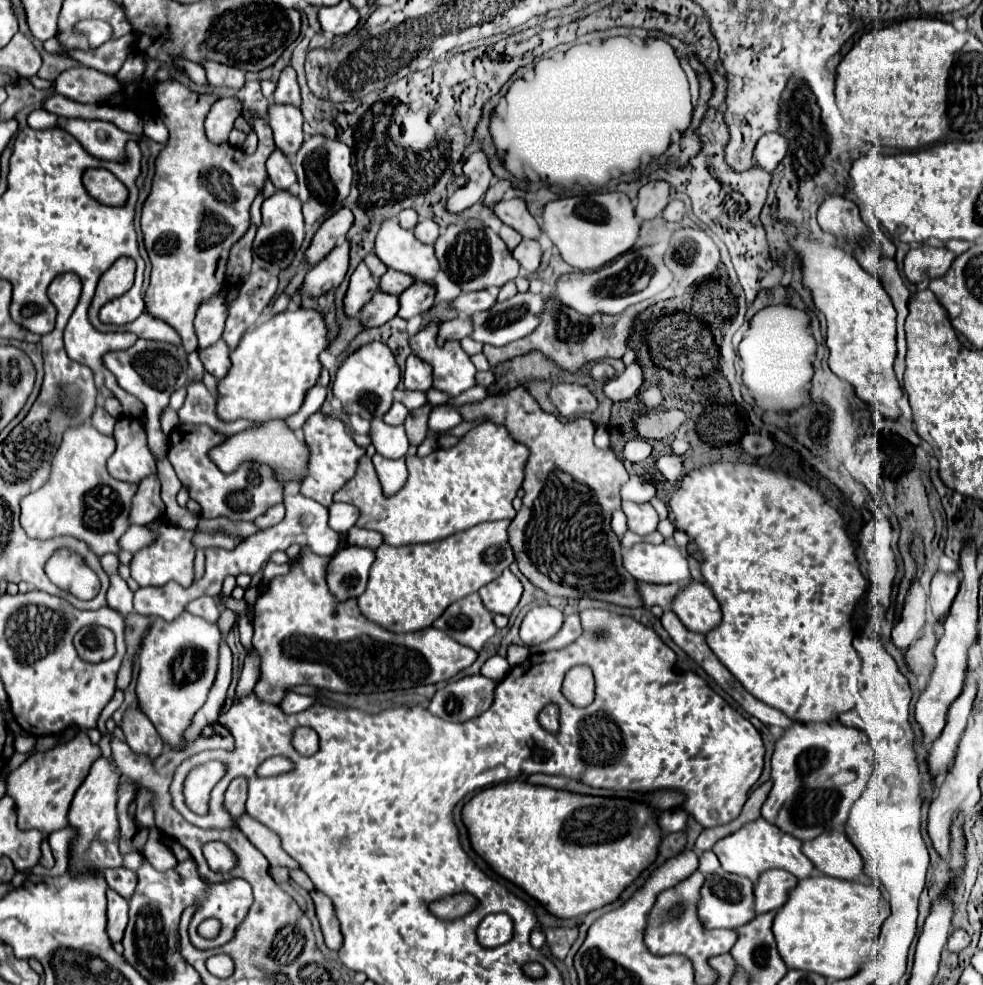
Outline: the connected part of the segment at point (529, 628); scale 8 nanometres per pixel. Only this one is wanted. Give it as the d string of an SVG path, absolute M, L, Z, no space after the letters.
M550 605L532 607L520 625L520 639L526 647L536 647L554 637L560 631L562 623L564 615L560 609Z

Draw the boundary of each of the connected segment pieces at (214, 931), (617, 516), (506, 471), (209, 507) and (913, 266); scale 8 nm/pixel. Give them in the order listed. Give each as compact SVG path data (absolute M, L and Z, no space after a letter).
M204 919L198 927L198 933L204 939L214 939L220 933L220 921L218 919Z
M616 511L614 515L612 515L612 529L614 529L614 533L618 535L618 537L622 537L624 533L626 533L626 517L624 517L624 513L622 511Z
M482 423L472 427L458 445L436 449L426 457L406 457L408 481L392 497L382 497L382 487L371 457L360 457L356 475L334 493L334 501L350 503L360 511L356 521L362 529L378 531L392 547L434 543L484 521L512 519L512 499L522 487L528 449L512 441L500 425Z
M178 425L170 433L168 461L172 463L178 479L190 487L190 499L200 503L202 517L224 515L232 521L254 521L268 507L282 503L284 485L276 479L272 467L256 461L242 463L236 473L222 473L208 457L208 451L220 445L224 439L226 435L208 425Z
M920 245L906 253L904 275L908 277L910 283L920 283L922 279L942 277L950 269L954 257L956 257L954 251L946 247Z

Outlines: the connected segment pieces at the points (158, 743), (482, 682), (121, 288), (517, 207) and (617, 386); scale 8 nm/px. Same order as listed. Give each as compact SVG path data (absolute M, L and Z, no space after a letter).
M132 703L126 709L120 729L124 731L126 743L130 745L132 751L146 753L150 759L156 759L162 753L164 741L160 739L160 735L156 733L156 729L148 721L148 717L142 713L138 703Z
M466 675L438 689L428 711L444 721L470 721L492 705L496 685L496 681L484 675Z
M120 257L98 281L98 287L96 287L96 295L94 295L94 301L90 305L90 323L98 329L98 331L112 331L110 325L104 325L100 323L98 319L98 311L104 303L116 299L116 297L122 297L134 283L134 271L136 271L136 263L134 259L130 257Z
M514 197L508 201L500 201L494 207L494 213L500 217L502 223L516 229L524 239L538 239L542 235L542 229L536 223L536 219L528 213L524 199Z
M634 361L632 365L626 367L626 371L610 381L606 381L604 385L604 395L612 401L628 401L630 397L634 397L642 387L642 369L640 365Z

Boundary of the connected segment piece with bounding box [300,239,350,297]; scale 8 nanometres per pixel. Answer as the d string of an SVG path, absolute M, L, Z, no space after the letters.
M340 241L320 263L316 263L304 283L300 285L300 293L308 297L318 297L328 291L334 291L346 277L348 271L348 251L350 245L348 241Z

